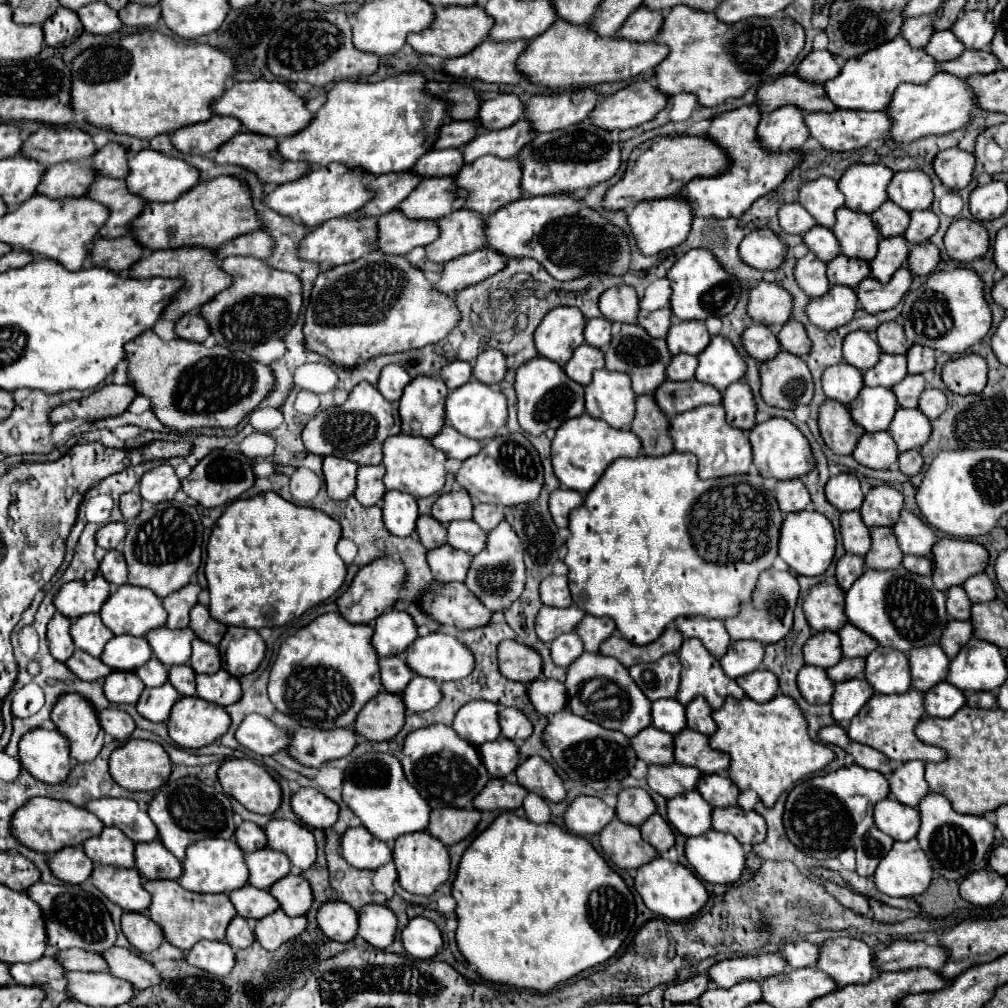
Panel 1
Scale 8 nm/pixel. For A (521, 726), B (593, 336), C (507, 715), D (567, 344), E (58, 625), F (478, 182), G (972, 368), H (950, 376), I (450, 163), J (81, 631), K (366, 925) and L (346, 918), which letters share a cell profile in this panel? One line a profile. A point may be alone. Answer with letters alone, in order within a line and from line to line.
A C
B
D
E
F
G H
I
J
K
L

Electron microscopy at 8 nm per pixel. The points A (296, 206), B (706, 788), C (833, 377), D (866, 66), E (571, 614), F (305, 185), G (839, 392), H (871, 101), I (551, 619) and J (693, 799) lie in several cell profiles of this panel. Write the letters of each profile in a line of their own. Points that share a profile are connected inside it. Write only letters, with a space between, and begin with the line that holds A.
A F
B
C G
D H
E I
J

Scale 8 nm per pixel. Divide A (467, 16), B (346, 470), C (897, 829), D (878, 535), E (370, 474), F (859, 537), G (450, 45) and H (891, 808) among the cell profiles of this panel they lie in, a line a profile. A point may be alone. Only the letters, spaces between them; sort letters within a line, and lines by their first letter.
A G
B
C H
D
E
F

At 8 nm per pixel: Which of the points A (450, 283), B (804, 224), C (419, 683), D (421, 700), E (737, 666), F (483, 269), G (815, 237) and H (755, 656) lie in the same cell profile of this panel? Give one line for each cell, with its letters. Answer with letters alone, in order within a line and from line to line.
A F
B
C D
E H
G

